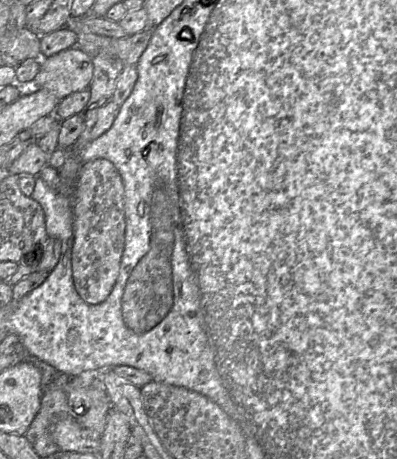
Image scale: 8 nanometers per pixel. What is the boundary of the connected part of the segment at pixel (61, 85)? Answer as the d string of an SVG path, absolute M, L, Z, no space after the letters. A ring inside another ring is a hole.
M77 46L71 47L47 58L41 58L41 68L34 78L37 89L46 89L59 100L73 92L83 91L89 87L93 77L93 59Z

